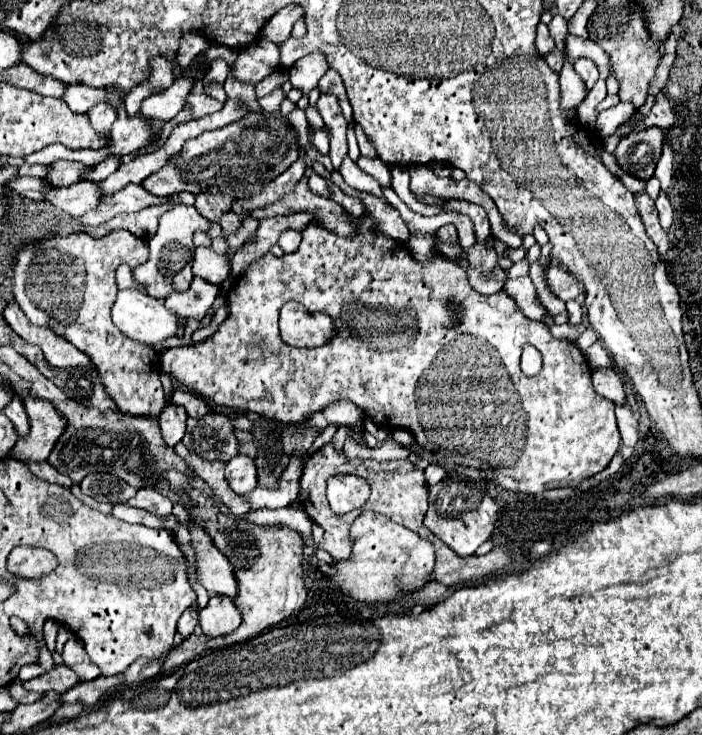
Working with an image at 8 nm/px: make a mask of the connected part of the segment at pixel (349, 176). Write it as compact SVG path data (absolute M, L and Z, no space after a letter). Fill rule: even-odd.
M344 157L342 165L340 165L340 173L342 173L344 181L346 181L350 187L354 187L354 189L358 189L358 191L368 191L368 193L372 193L372 195L376 195L376 197L384 197L382 191L380 191L378 181L376 181L372 175L364 173L350 157Z

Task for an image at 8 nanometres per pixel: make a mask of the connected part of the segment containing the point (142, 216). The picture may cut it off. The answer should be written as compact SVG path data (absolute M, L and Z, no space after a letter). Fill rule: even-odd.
M166 203L166 205L158 205L158 207L146 207L142 211L138 211L136 215L126 215L126 213L120 213L116 215L114 219L98 225L98 227L82 227L84 233L92 235L92 237L104 237L106 233L114 231L114 229L126 229L130 233L134 233L136 237L144 239L144 241L150 241L156 231L158 231L158 219L164 211L168 211L172 205Z

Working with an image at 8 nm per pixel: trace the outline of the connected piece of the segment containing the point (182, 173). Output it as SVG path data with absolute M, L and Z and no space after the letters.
M268 111L248 113L240 121L234 121L222 129L204 131L196 139L186 141L182 153L174 155L158 173L152 173L142 185L146 187L146 191L150 191L152 195L158 195L158 197L168 197L168 195L180 193L180 191L198 195L208 189L210 193L228 193L234 199L248 199L248 197L256 195L262 189L262 185L270 183L282 171L286 171L292 165L292 161L296 161L298 157L300 157L298 137L286 117L282 117L280 113L268 113Z

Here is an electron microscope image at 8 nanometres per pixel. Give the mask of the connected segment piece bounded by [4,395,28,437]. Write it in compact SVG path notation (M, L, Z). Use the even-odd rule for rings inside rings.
M14 395L14 399L6 405L4 415L14 423L20 437L24 437L28 433L28 415L26 415L24 403L22 403L22 399L18 395Z

